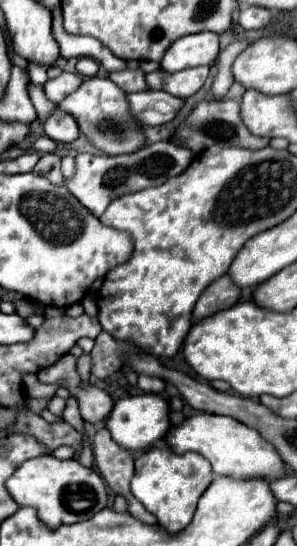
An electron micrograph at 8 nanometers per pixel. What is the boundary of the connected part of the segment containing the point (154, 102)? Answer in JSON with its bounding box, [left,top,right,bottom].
[127,91,183,127]

